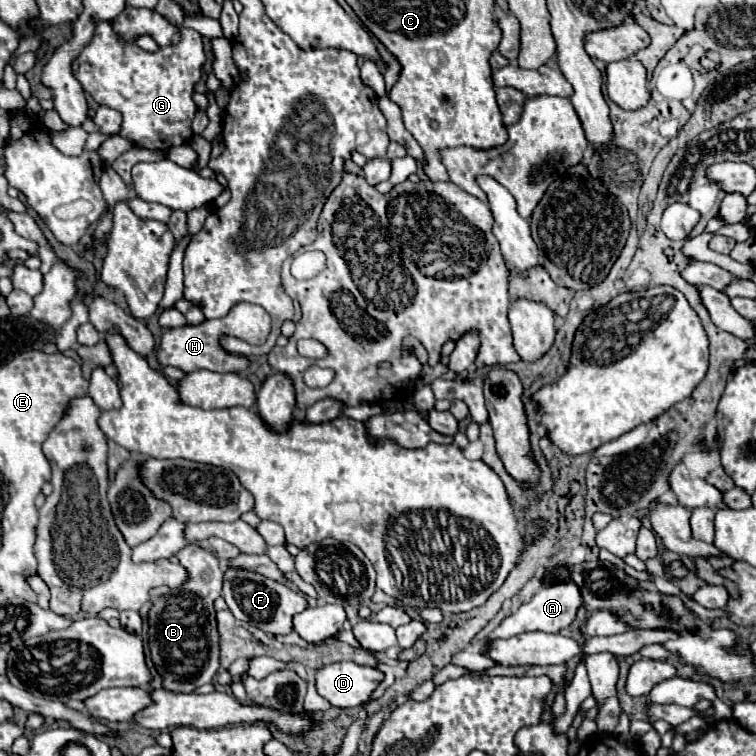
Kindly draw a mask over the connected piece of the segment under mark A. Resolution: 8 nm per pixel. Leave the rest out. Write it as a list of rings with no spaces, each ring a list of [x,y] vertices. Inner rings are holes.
[[[561,582],[561,584],[551,584],[551,586],[543,586],[527,604],[519,606],[517,612],[509,614],[495,630],[489,632],[487,642],[499,640],[499,638],[511,638],[515,634],[523,634],[523,632],[533,632],[533,630],[543,630],[543,632],[561,632],[563,628],[567,628],[573,620],[575,614],[581,606],[581,596],[579,596],[579,588],[575,588],[575,584],[571,582]]]

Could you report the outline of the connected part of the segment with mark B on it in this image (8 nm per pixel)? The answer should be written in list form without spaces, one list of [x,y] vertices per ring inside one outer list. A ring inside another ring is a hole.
[[[189,544],[183,548],[179,554],[179,564],[187,570],[189,578],[183,586],[171,590],[169,594],[159,596],[147,616],[149,622],[149,650],[151,650],[151,660],[163,678],[163,688],[169,692],[183,692],[191,694],[199,686],[207,684],[213,680],[213,676],[219,672],[219,632],[217,632],[217,618],[215,618],[215,600],[221,596],[221,586],[223,586],[223,572],[219,568],[219,560],[213,552],[201,548],[199,544]]]

